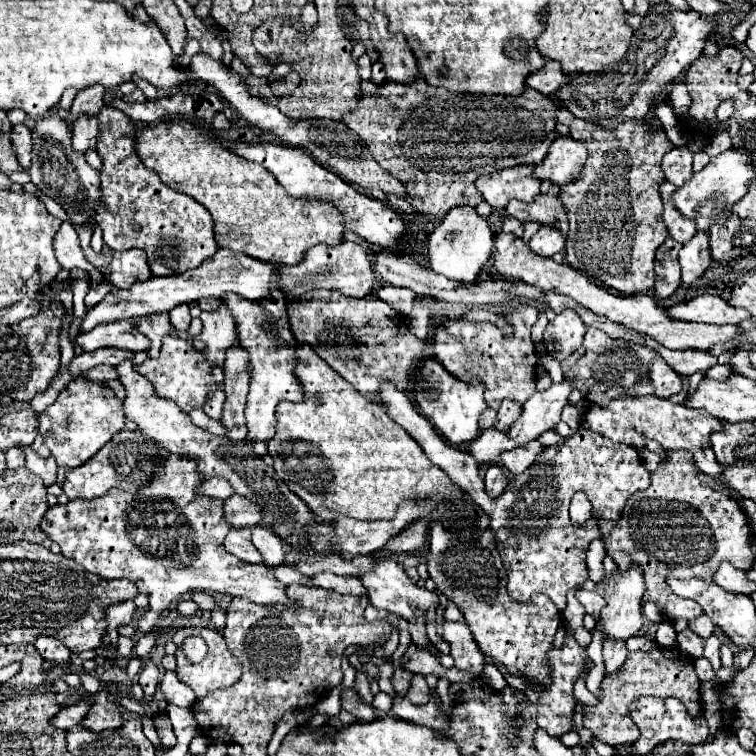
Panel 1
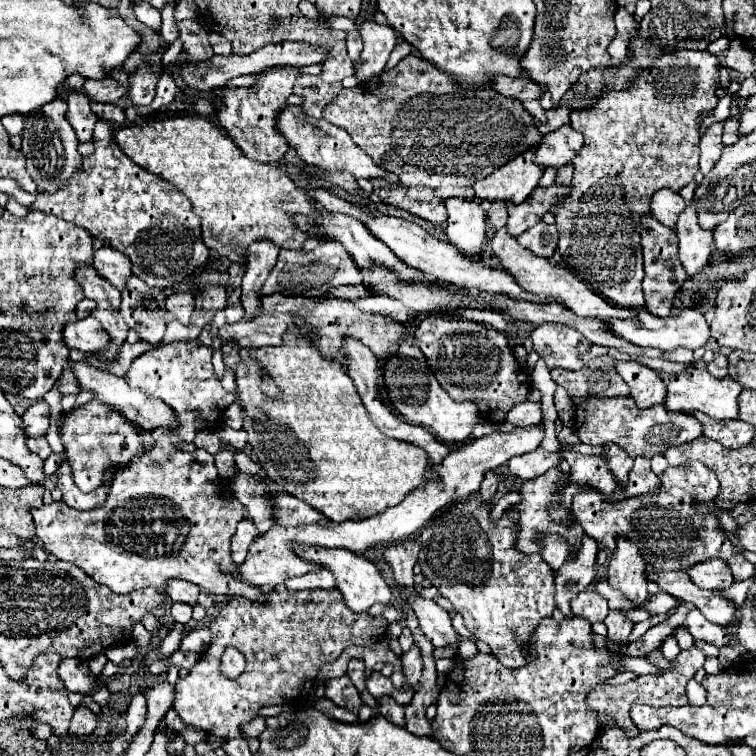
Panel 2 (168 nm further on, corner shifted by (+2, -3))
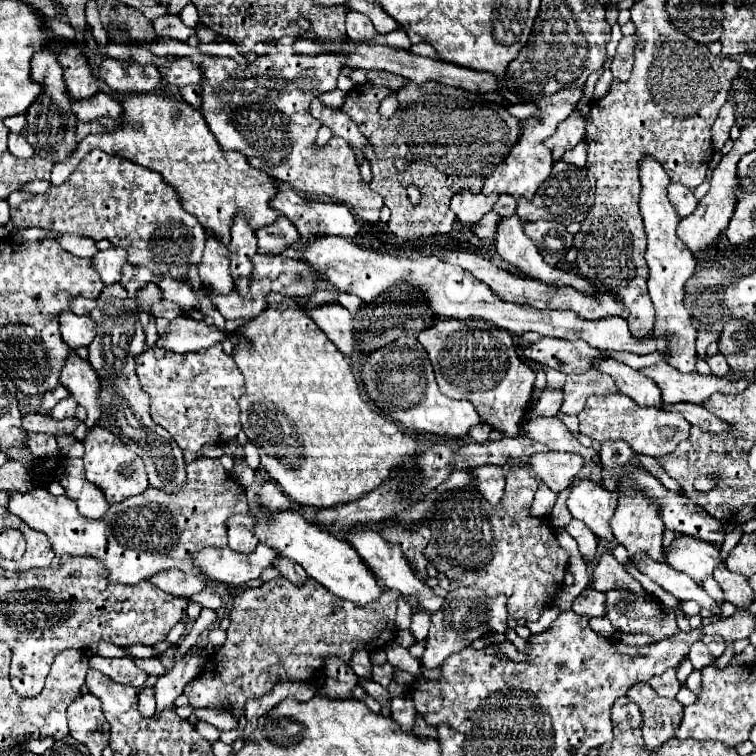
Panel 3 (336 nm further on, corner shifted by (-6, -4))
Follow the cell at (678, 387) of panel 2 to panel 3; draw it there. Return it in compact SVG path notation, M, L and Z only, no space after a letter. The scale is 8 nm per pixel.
M658 363L642 371L646 373L646 377L652 377L658 383L662 391L662 401L668 405L684 403L684 401L702 405L714 393L730 395L730 393L740 393L748 387L746 379L732 381L732 379L716 377L716 375L682 373L668 363Z

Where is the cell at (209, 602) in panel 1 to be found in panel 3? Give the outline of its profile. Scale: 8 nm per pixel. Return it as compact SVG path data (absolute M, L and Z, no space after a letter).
M172 569L168 573L158 573L156 577L152 577L152 583L156 587L160 587L162 591L166 591L174 597L182 597L182 599L190 599L194 593L198 593L206 587L206 581L188 577L186 573L180 573L176 569Z

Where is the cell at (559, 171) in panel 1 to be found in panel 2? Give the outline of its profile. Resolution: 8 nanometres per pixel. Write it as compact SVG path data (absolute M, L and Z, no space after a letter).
M562 126L546 136L542 136L534 160L542 166L564 166L566 162L574 160L574 156L582 148L582 136L572 126Z

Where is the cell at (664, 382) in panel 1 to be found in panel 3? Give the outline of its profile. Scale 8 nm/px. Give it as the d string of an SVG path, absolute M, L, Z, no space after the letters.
M616 359L598 361L594 367L612 375L616 379L620 393L632 397L640 407L658 407L662 403L660 387L656 385L656 381L646 377L642 371L636 371Z

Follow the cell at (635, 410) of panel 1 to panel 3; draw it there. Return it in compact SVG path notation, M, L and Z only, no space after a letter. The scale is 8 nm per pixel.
M622 393L614 395L592 395L586 401L586 407L578 415L580 431L592 441L626 441L634 453L664 457L676 449L676 445L690 435L690 423L678 411L664 411L660 407L640 407L630 397Z

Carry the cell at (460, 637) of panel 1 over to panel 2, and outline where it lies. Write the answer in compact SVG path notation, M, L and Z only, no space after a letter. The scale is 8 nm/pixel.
M408 594L408 604L416 612L422 632L428 636L428 640L432 640L434 646L446 646L460 640L460 636L452 628L448 612L434 600L422 598L420 594Z

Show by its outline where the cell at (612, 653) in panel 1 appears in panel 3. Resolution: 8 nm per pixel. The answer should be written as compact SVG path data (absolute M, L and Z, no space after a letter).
M628 589L606 593L608 613L612 627L620 633L648 633L658 641L678 633L674 611L668 611L658 599L642 599Z

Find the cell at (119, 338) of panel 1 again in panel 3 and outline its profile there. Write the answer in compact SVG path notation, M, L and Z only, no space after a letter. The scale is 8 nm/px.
M72 311L60 315L60 331L62 339L70 345L70 349L86 347L96 337L96 323L92 317L78 317Z

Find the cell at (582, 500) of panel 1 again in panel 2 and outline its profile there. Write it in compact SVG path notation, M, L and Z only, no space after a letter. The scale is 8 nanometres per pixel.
M694 462L690 468L668 468L660 476L660 482L662 486L656 492L624 500L604 500L604 496L594 496L594 492L578 492L570 504L572 516L590 538L610 552L616 548L616 536L632 540L654 570L686 570L706 558L722 558L738 582L750 578L754 574L754 564L722 536L716 520L706 520L704 514L692 508L694 498L716 508L712 504L714 496L720 492L716 474L706 464Z

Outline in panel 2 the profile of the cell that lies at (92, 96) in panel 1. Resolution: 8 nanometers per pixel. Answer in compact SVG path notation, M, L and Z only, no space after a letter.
M108 76L108 80L86 80L84 82L84 92L96 100L96 102L116 102L124 94L128 94L130 86L118 84L114 78Z

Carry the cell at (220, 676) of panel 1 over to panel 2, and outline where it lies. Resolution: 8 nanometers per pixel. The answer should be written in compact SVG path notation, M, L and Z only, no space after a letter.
M226 648L220 668L222 668L222 674L226 678L236 678L236 676L240 676L244 672L244 664L246 662L244 662L244 656L240 652L236 652L234 648Z

